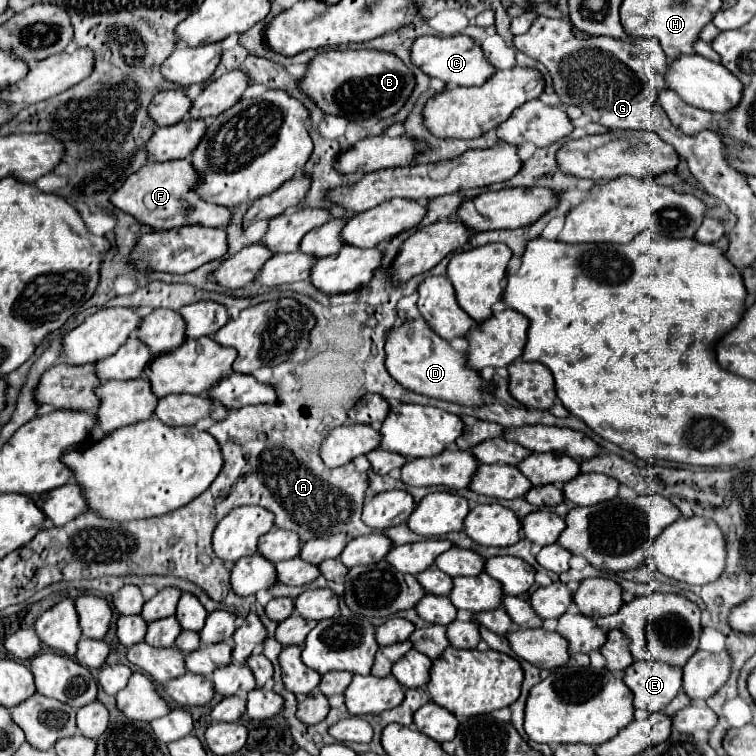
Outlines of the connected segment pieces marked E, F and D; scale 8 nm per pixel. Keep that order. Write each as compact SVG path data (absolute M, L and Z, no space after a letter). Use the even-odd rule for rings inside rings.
M633 661L623 671L623 681L635 697L635 709L649 713L663 711L681 689L681 669L651 661Z
M189 159L181 161L167 161L167 163L145 163L137 173L125 179L125 183L111 195L109 199L117 209L129 213L137 221L157 229L175 229L181 225L201 223L207 227L221 227L227 225L231 219L231 209L219 209L215 205L205 205L197 193L193 193L193 165Z
M423 317L389 329L385 335L385 353L385 365L391 377L407 389L427 397L457 401L461 405L483 405L481 395L493 387L493 383L481 379L479 373L469 373L469 369L465 369L465 355L453 351L445 339L437 337L437 333L429 329Z

